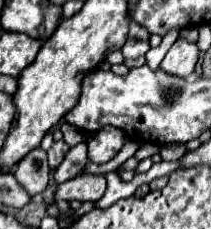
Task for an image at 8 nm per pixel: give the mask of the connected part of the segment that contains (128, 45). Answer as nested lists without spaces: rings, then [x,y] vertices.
[[[127,38],[127,42],[123,44],[121,52],[125,58],[139,58],[139,56],[145,56],[145,52],[149,50],[149,42],[145,40],[135,40],[135,38]]]

